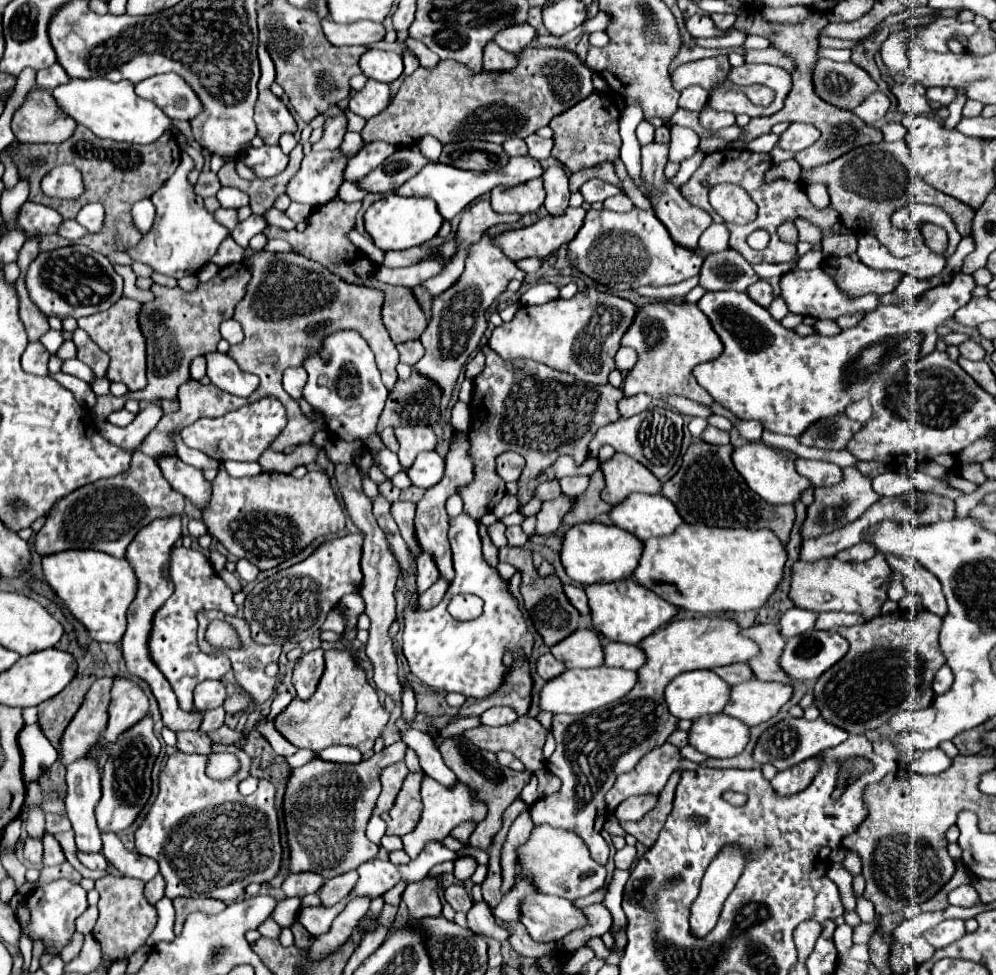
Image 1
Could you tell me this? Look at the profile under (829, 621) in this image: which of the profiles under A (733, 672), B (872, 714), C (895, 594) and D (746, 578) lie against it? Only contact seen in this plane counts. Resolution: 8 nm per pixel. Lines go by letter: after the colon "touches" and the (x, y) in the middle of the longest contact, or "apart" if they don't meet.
A: apart
B: touches (851, 626)
C: apart
D: apart

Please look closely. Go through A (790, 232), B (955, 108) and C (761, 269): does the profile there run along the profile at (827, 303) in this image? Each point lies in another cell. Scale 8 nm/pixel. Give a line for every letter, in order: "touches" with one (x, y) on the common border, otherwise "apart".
A: apart
B: apart
C: touches (787, 272)

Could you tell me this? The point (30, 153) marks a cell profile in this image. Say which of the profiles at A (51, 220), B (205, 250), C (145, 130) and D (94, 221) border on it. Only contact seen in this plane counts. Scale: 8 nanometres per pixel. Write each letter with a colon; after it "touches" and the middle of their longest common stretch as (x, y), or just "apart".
A: touches (47, 206)
B: touches (172, 174)
C: touches (131, 142)
D: touches (104, 212)

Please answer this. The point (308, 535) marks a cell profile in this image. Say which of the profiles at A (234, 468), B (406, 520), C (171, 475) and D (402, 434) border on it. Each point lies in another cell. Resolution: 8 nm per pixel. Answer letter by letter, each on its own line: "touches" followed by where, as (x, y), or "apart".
A: touches (235, 476)
B: apart
C: touches (209, 498)
D: apart

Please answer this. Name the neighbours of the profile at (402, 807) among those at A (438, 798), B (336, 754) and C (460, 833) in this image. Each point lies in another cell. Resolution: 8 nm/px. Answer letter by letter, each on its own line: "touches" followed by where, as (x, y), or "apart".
A: touches (421, 812)
B: apart
C: apart

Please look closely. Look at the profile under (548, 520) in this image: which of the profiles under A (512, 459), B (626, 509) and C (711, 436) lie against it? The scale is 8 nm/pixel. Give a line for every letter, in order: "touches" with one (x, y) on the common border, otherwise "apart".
A: apart
B: apart
C: apart

